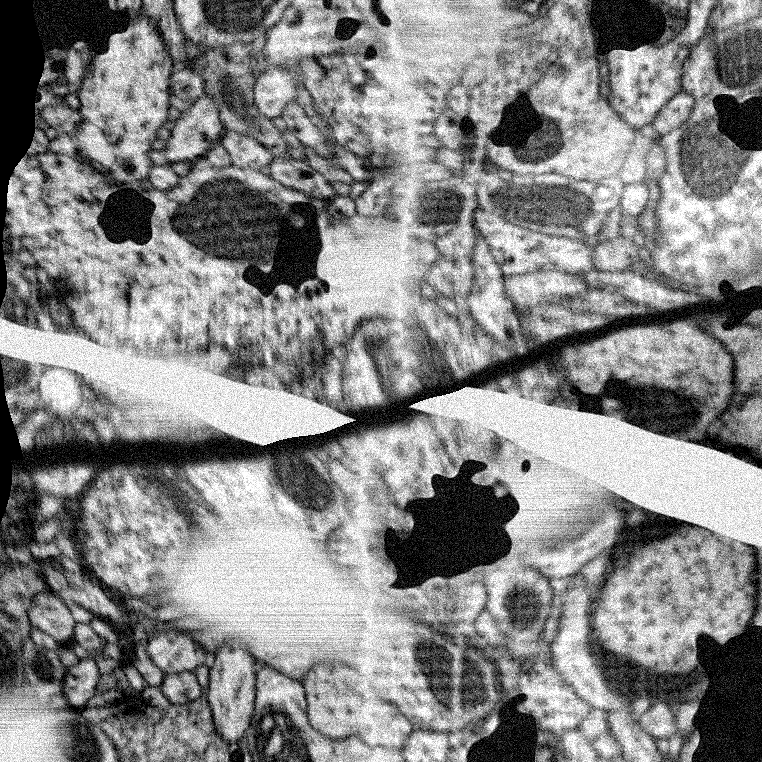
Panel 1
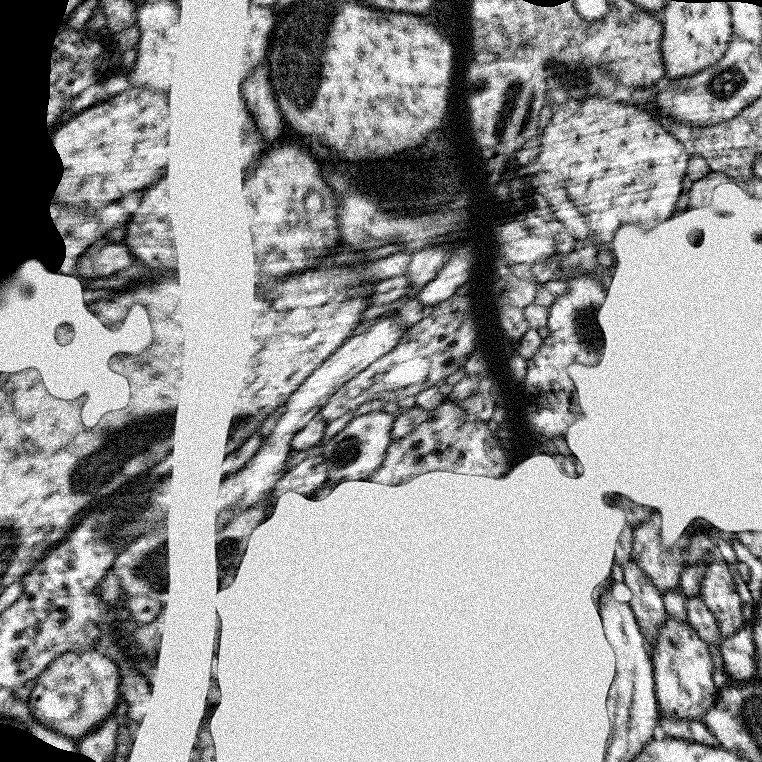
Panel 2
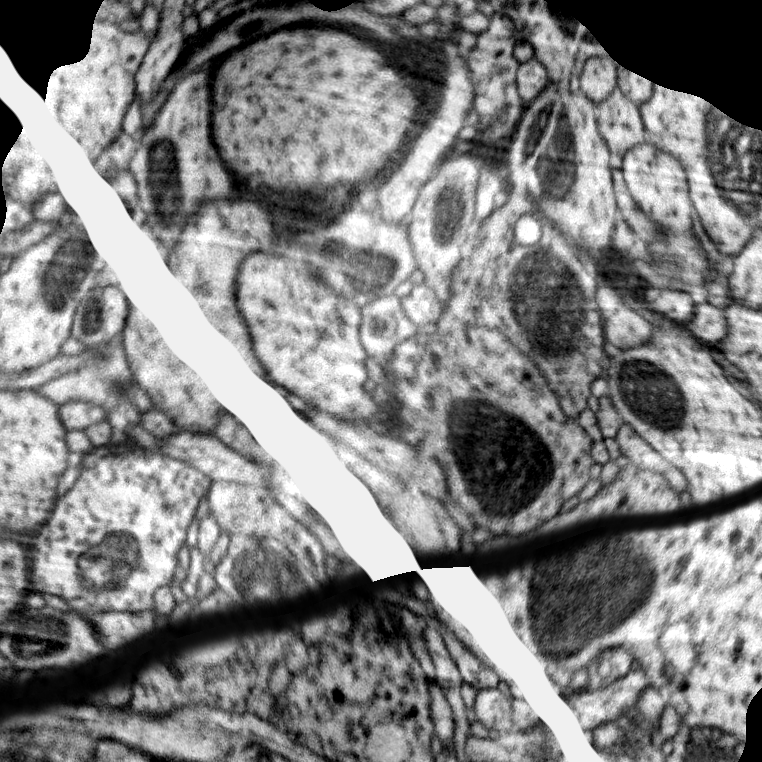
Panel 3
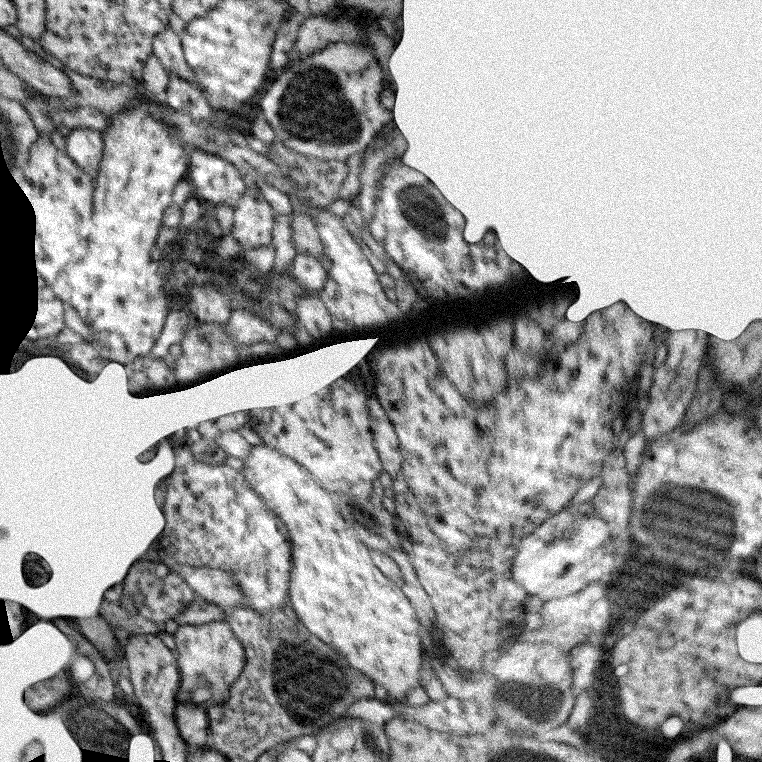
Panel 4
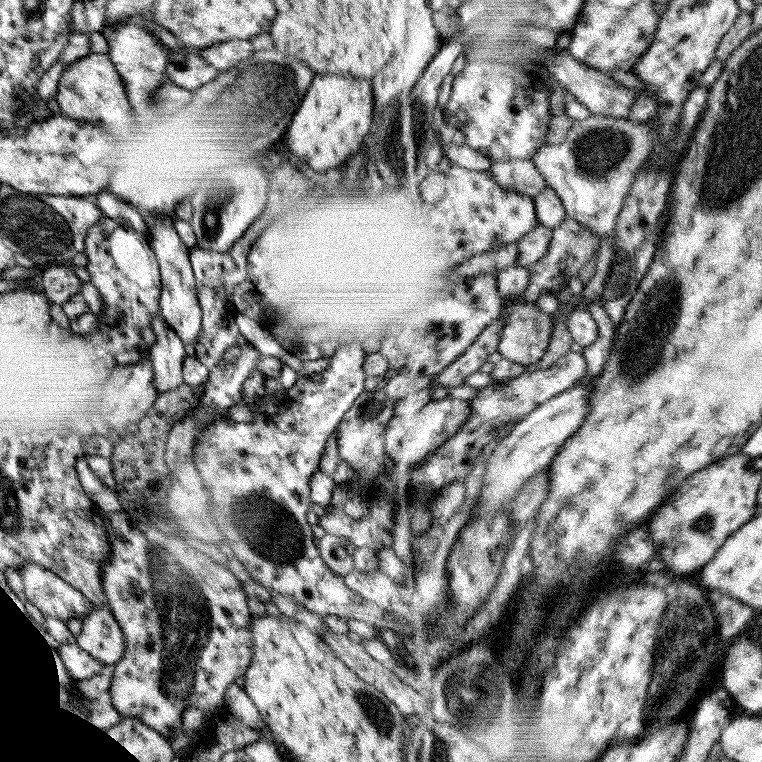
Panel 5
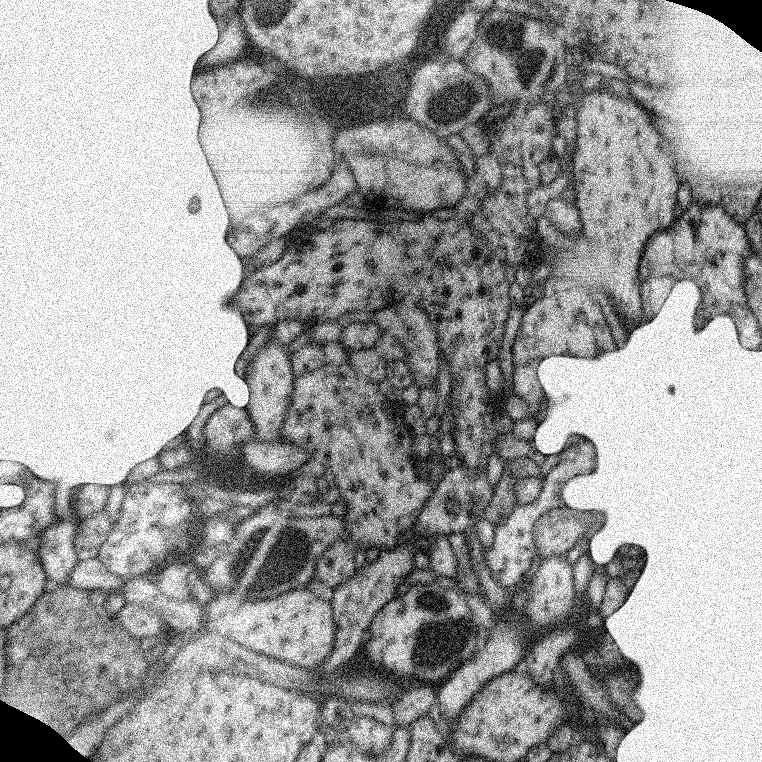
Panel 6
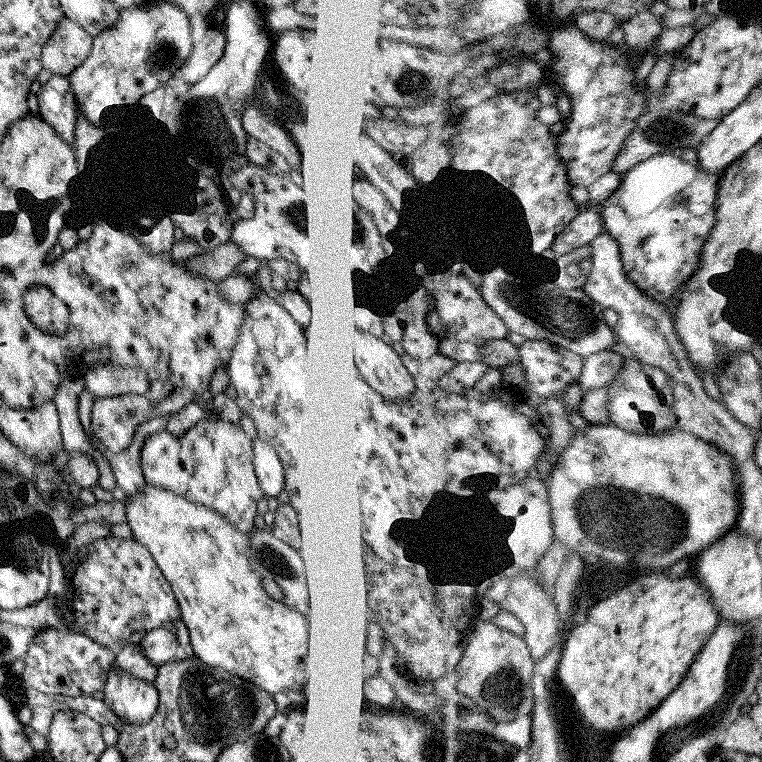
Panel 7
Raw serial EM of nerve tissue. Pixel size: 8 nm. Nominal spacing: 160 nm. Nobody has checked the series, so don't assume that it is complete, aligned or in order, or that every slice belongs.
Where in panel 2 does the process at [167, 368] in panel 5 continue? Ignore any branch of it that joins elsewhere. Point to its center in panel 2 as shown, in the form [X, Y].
[646, 601]

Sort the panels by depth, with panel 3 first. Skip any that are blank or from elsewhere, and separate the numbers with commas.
3, 1, 7, 4, 6, 2, 5

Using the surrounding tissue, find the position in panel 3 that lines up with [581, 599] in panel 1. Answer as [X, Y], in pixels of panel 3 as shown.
[409, 165]

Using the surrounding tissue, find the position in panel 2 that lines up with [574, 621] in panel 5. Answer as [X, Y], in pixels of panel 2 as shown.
[400, 151]

